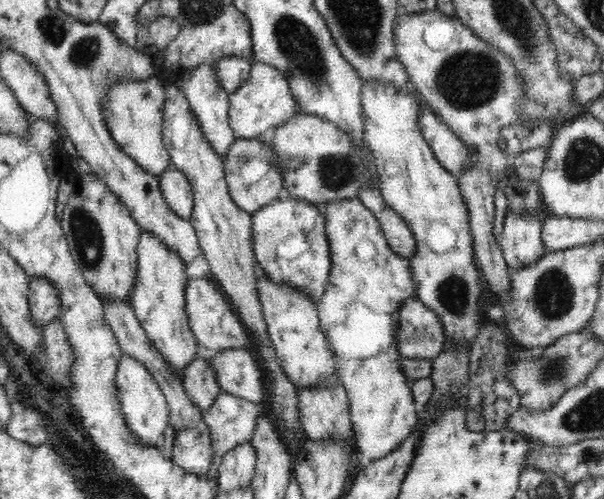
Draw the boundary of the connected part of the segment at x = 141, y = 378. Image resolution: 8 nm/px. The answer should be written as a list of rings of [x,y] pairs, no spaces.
[[[122,354],[115,376],[123,417],[131,433],[144,446],[164,446],[164,430],[169,424],[169,406],[166,397],[149,370],[134,357]]]

